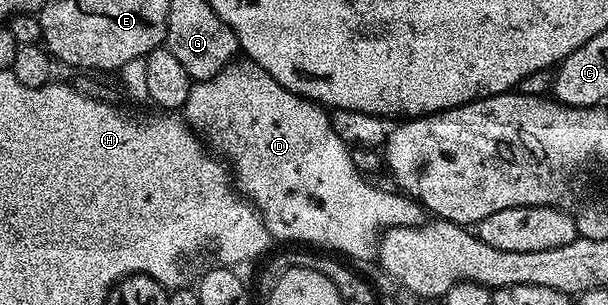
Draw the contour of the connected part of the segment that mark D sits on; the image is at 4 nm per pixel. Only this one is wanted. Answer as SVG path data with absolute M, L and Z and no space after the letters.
M232 62L228 64L227 67L222 68L221 71L219 71L219 73L216 74L216 76L214 76L213 78L209 78L208 80L200 80L198 82L192 83L191 89L189 90L189 98L187 99L186 104L183 105L181 112L182 115L185 117L191 131L194 132L195 135L198 136L199 139L207 145L208 149L210 149L212 153L218 154L229 165L230 171L233 173L233 183L235 187L238 188L240 193L246 196L247 199L255 205L255 209L257 209L257 211L261 214L261 218L265 222L265 226L268 228L269 231L271 231L271 235L276 241L300 240L300 242L303 244L324 244L325 247L332 248L332 250L330 250L332 253L341 254L339 252L344 252L345 255L352 256L352 258L355 260L374 261L377 256L376 241L378 241L381 235L381 230L386 230L389 228L415 228L419 224L424 223L425 209L423 205L419 203L418 200L411 199L410 196L404 194L402 191L399 190L390 190L391 192L386 192L386 190L383 188L374 188L374 186L370 184L370 182L372 181L368 179L368 177L364 175L364 173L359 172L357 166L354 165L353 158L351 157L351 148L341 138L337 138L337 130L333 130L333 126L331 125L331 118L326 107L316 104L313 100L307 100L303 96L299 96L298 94L296 94L296 92L290 92L288 88L286 88L285 86L281 86L274 78L272 78L268 72L264 72L247 62L242 62L243 64L239 63L240 62Z

